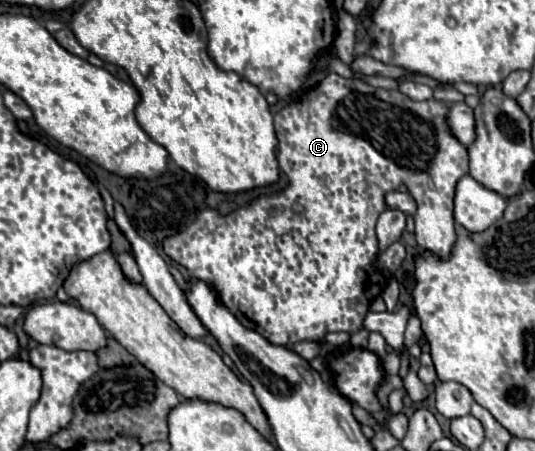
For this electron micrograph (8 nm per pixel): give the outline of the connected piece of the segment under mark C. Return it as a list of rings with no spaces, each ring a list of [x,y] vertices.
[[[330,73],[318,87],[314,87],[312,91],[304,93],[298,101],[286,105],[284,109],[280,109],[274,115],[274,131],[276,131],[276,159],[280,169],[286,173],[288,177],[288,185],[274,193],[274,195],[260,195],[256,197],[248,207],[242,207],[238,211],[232,211],[230,215],[220,217],[220,213],[216,209],[204,209],[194,225],[190,225],[190,229],[182,229],[182,233],[176,233],[174,237],[166,237],[166,241],[162,241],[164,253],[174,259],[176,263],[180,263],[182,267],[186,267],[186,271],[192,277],[198,277],[206,283],[212,283],[220,303],[248,329],[254,329],[256,333],[260,333],[262,337],[266,337],[272,345],[284,345],[290,347],[298,341],[318,341],[324,339],[326,333],[332,331],[346,331],[346,333],[356,333],[362,329],[362,321],[370,309],[370,303],[374,301],[374,297],[378,297],[384,287],[388,285],[390,275],[395,273],[405,259],[405,247],[396,242],[389,246],[384,252],[378,250],[378,237],[376,237],[376,223],[382,211],[388,209],[384,203],[384,195],[388,191],[398,189],[398,185],[406,185],[408,193],[414,197],[416,201],[416,213],[414,213],[414,227],[416,227],[416,241],[418,245],[422,245],[422,249],[430,249],[434,255],[446,259],[452,251],[452,245],[456,241],[456,231],[454,231],[454,189],[456,183],[462,175],[468,173],[468,153],[466,147],[458,143],[456,137],[450,135],[448,127],[446,127],[446,117],[448,107],[436,99],[428,99],[428,101],[412,101],[406,95],[402,95],[400,91],[388,91],[388,89],[376,89],[368,83],[360,83],[360,79],[344,79],[336,73]]]

